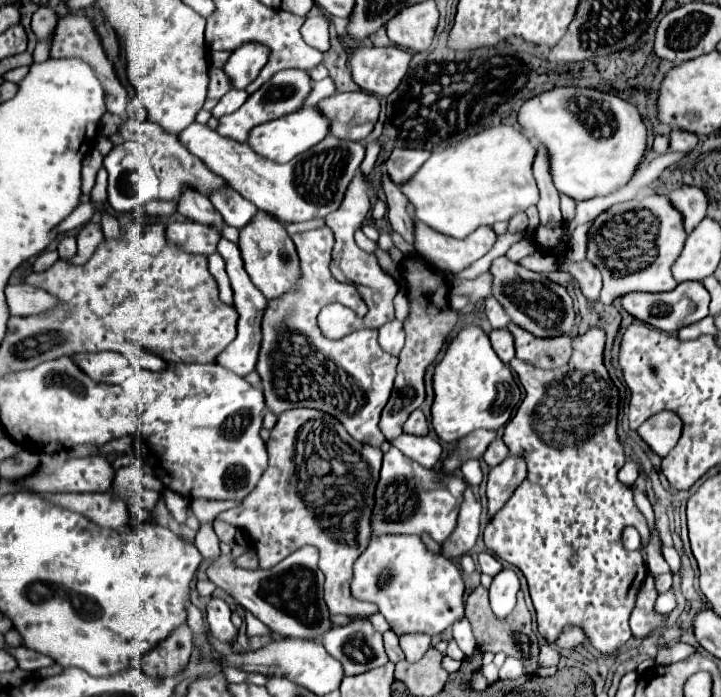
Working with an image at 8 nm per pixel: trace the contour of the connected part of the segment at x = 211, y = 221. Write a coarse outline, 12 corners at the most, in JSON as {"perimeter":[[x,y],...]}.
{"perimeter":[[183,195],[177,211],[185,219],[223,235],[225,221],[209,199]]}

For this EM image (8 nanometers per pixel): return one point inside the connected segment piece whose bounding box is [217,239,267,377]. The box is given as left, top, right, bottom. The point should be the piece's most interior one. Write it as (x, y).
(241, 356)

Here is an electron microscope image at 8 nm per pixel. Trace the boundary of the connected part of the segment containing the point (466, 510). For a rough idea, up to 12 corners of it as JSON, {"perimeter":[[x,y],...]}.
{"perimeter":[[465,491],[457,529],[443,557],[459,559],[479,535],[481,503]]}

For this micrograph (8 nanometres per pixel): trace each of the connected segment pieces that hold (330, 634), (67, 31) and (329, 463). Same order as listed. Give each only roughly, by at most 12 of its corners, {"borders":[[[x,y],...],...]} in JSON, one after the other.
{"borders":[[[369,619],[333,627],[321,643],[345,675],[387,663],[383,637]],[[67,13],[51,43],[51,59],[79,57],[95,69],[107,111],[129,101],[93,21]],[[289,409],[269,467],[219,515],[271,569],[315,545],[333,615],[367,549],[383,451]]]}

